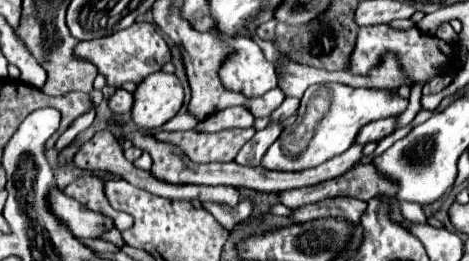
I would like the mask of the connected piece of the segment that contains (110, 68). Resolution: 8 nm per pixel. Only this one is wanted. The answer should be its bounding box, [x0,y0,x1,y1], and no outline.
[74,21,172,89]

